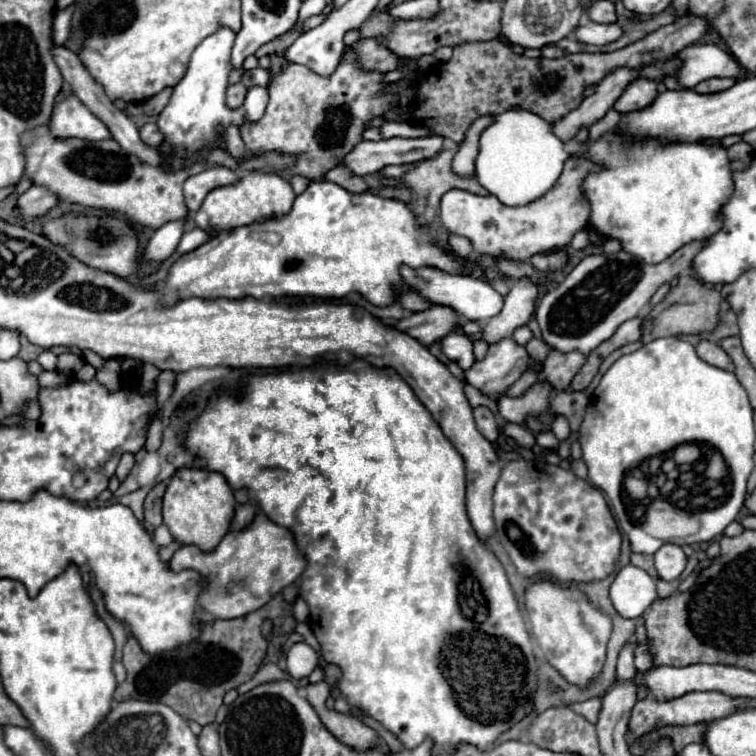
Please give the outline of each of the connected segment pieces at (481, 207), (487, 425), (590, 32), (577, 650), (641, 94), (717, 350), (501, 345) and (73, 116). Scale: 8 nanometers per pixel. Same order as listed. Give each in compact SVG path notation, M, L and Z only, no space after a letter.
M570 156L564 162L564 170L558 182L548 194L526 206L506 206L496 196L476 196L466 190L450 190L440 202L440 222L450 234L464 236L472 242L474 252L492 258L510 258L524 262L534 254L546 254L562 250L570 244L572 236L586 228L590 216L590 204L582 192L582 182L590 172L602 170L600 164L586 156Z
M478 406L478 408L474 408L474 418L476 418L478 432L480 432L486 440L496 442L498 436L500 436L500 430L498 430L498 424L496 424L494 414L492 414L486 406Z
M586 20L574 30L574 36L576 36L578 42L598 44L598 46L616 42L622 34L624 34L624 28L616 22L614 24L596 24L592 20Z
M550 580L534 582L524 596L528 624L536 638L542 656L570 682L586 686L604 666L606 642L610 638L610 616L590 606L590 600L574 586L564 588Z
M636 78L634 82L630 82L626 86L622 96L614 102L614 108L620 114L628 114L628 112L646 108L648 104L654 102L656 96L658 96L658 90L656 90L656 82L654 80L650 80L650 78Z
M702 340L702 342L696 346L696 352L698 352L698 356L700 356L704 362L708 362L708 364L712 364L712 366L716 366L716 368L734 372L734 364L732 364L730 356L728 356L718 344L708 342L708 340Z
M502 338L490 344L482 360L472 364L466 372L466 382L492 400L500 400L528 366L530 356L526 348L516 344L512 338Z
M74 94L54 108L50 132L56 138L86 138L86 140L108 140L112 134L106 124L96 118Z

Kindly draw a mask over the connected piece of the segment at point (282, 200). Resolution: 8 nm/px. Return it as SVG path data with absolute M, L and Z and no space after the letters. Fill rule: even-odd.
M254 170L236 180L234 184L214 188L206 200L202 202L200 210L194 214L196 226L210 230L226 230L226 228L236 228L236 226L246 226L250 222L258 222L258 218L266 218L270 214L286 214L294 202L296 194L286 178L282 178L276 172L262 172Z

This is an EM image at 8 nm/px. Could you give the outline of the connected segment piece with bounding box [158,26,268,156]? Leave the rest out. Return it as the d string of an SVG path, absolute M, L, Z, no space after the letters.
M220 26L214 34L210 34L196 46L196 50L192 52L192 58L188 62L188 70L186 70L184 78L174 86L170 102L158 116L160 132L164 134L166 142L170 142L180 156L192 154L198 148L216 140L218 134L214 132L214 128L218 124L222 124L224 128L230 124L242 126L242 122L254 122L254 120L262 118L262 114L266 110L268 90L258 88L258 86L250 88L250 94L246 96L244 104L238 110L228 108L224 102L224 94L228 88L228 72L232 70L230 50L232 50L234 38L236 38L236 34L230 28Z

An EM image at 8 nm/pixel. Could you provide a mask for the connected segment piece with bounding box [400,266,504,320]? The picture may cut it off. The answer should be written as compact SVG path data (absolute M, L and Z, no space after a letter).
M402 266L400 268L400 278L404 282L406 288L414 290L416 294L420 294L424 300L428 300L430 304L442 304L442 306L450 306L454 308L458 314L466 316L468 320L484 320L484 318L492 318L502 310L502 302L504 298L484 280L474 278L474 276L464 276L464 274L448 274L442 272L434 266L422 266L422 268L410 268L410 266Z

